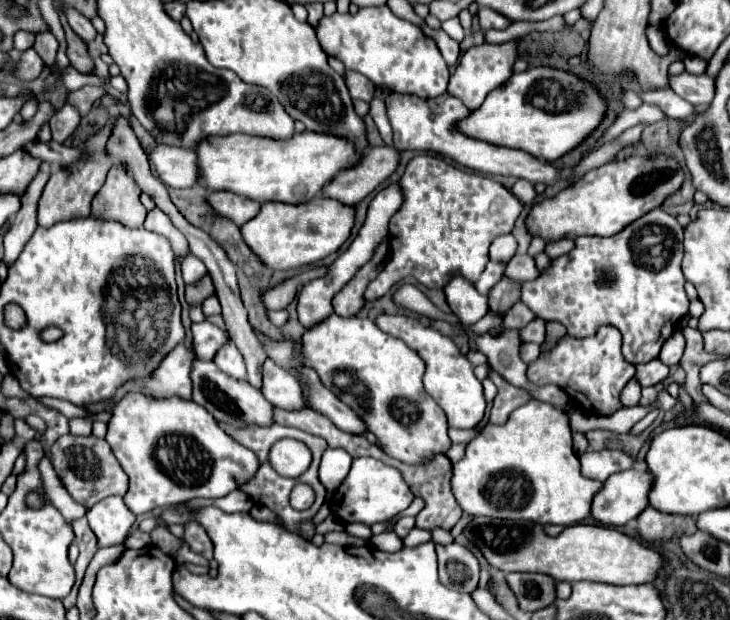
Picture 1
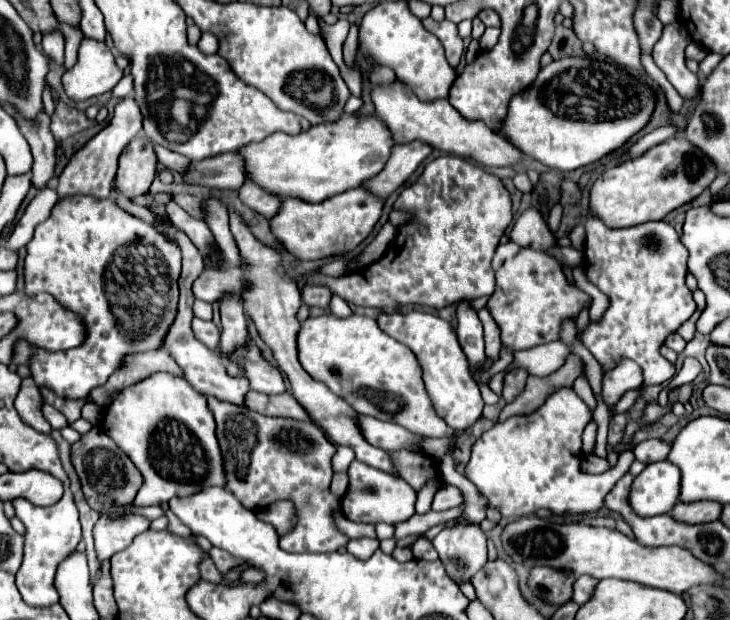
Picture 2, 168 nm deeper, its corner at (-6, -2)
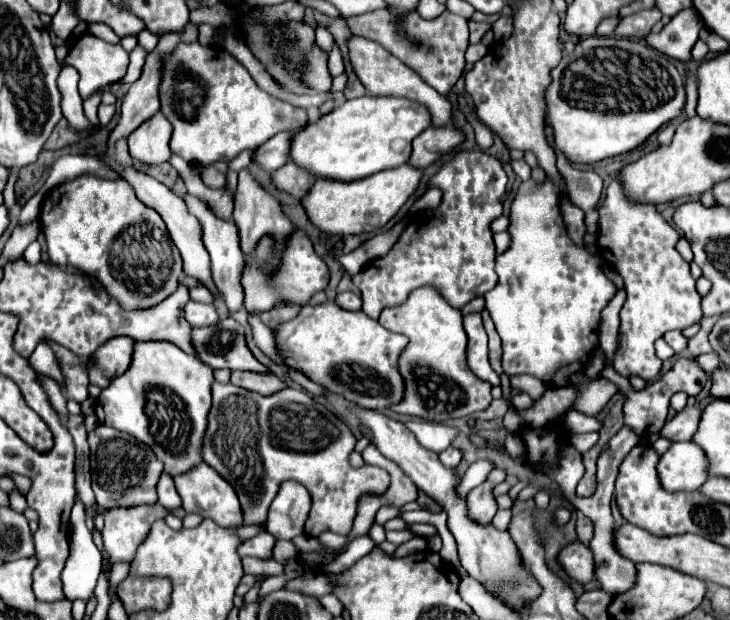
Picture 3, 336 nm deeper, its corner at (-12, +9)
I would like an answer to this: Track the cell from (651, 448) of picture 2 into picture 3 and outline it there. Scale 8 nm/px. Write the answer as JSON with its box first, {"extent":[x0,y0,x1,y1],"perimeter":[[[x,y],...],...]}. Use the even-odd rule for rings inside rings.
{"extent":[660,405,702,441],"perimeter":[[[698,405],[684,407],[672,421],[664,425],[660,435],[670,441],[690,441],[692,435],[698,431],[700,415],[702,415],[702,409]]]}

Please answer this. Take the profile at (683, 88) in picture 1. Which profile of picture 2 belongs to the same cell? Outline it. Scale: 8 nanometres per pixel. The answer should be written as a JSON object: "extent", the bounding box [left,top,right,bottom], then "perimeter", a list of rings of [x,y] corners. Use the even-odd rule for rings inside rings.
{"extent":[652,22,700,100],"perimeter":[[[678,22],[668,24],[652,50],[652,58],[684,100],[700,100],[700,78],[684,64],[684,48],[690,42],[692,40],[686,36],[686,30]]]}

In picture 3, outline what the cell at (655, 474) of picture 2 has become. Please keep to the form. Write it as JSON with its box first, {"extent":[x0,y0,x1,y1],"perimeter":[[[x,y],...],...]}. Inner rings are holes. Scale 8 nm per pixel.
{"extent":[658,441,708,491],"perimeter":[[[692,441],[672,443],[658,463],[658,473],[668,491],[696,491],[708,479],[708,457]]]}

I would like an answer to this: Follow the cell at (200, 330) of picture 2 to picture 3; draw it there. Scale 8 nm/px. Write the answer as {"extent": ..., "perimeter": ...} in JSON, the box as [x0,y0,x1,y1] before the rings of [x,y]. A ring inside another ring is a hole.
{"extent":[184,301,218,327],"perimeter":[[[196,301],[186,303],[184,317],[192,327],[208,327],[208,325],[216,325],[218,321],[218,315],[212,303],[196,303]]]}

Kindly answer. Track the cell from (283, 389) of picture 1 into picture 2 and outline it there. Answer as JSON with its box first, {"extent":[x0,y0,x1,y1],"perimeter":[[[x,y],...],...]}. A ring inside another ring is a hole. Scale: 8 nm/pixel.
{"extent":[232,346,288,396],"perimeter":[[[250,346],[248,350],[236,352],[232,358],[242,358],[242,356],[246,358],[244,374],[248,376],[252,390],[266,394],[266,396],[278,396],[282,392],[288,392],[284,374],[280,372],[280,368],[274,362],[270,362],[262,356],[260,348]]]}

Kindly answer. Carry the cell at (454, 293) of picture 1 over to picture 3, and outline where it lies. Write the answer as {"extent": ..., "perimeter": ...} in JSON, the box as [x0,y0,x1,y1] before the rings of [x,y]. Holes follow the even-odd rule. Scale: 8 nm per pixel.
{"extent":[463,313,500,385],"perimeter":[[[480,313],[463,317],[464,330],[468,337],[466,350],[467,364],[474,375],[488,381],[490,385],[500,385],[500,377],[492,371],[488,357],[488,336],[483,327]]]}

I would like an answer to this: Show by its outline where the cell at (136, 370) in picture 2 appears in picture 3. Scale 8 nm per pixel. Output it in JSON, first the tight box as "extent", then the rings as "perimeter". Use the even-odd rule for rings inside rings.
{"extent":[88,337,132,389],"perimeter":[[[114,337],[100,345],[88,359],[90,383],[104,389],[114,377],[124,373],[132,361],[132,345],[130,337]]]}

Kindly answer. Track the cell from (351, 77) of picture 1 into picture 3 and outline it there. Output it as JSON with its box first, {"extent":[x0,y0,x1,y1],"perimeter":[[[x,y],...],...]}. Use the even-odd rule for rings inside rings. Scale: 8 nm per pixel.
{"extent":[328,45,344,77],"perimeter":[[[334,45],[332,53],[330,53],[330,57],[328,57],[328,69],[332,71],[332,73],[330,73],[332,77],[338,77],[338,75],[342,73],[342,69],[344,69],[342,55],[340,55],[340,51],[338,51],[338,47],[336,47],[336,45]]]}

